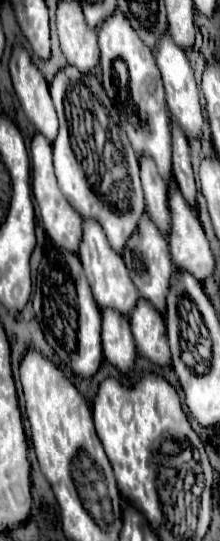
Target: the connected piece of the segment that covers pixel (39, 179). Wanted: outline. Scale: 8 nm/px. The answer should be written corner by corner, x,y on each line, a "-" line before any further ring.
35,134
31,140
31,190
33,190
33,198
39,206
39,212
41,212
41,222
45,226
45,232
51,238
51,242
55,246
75,254
79,250
79,242
81,242
83,218
71,208
71,204
65,200
65,196
61,194
61,190
57,186
55,172
53,172
51,142
43,134

